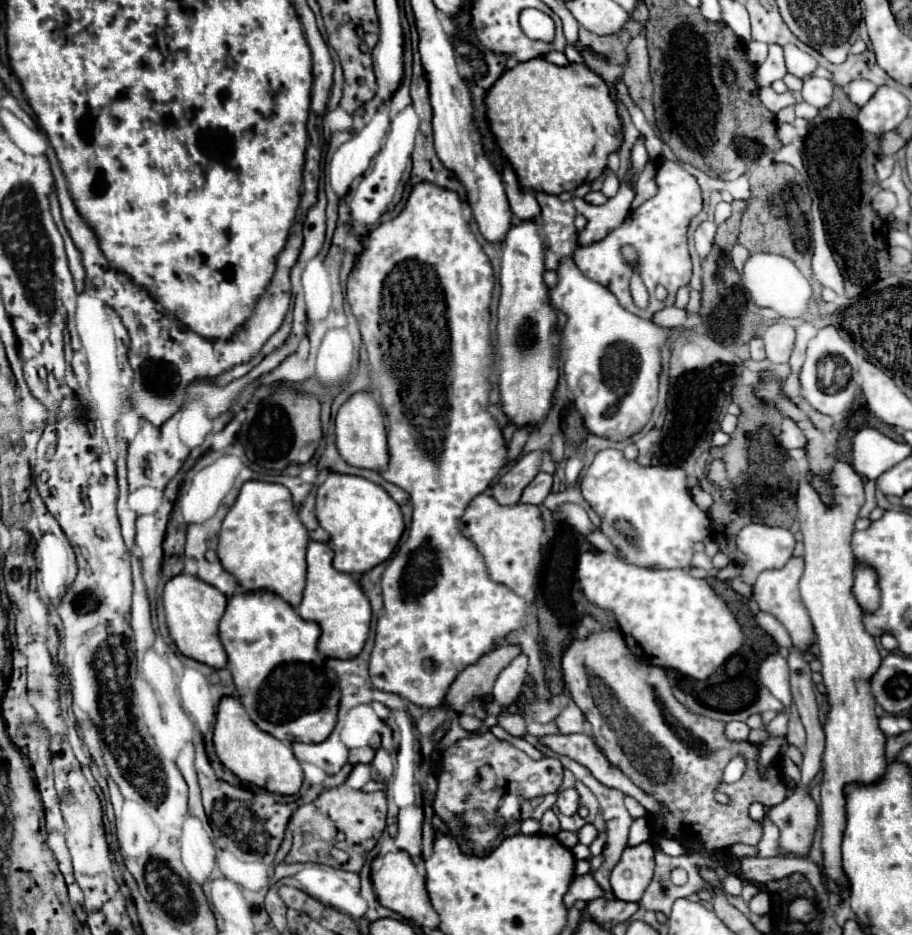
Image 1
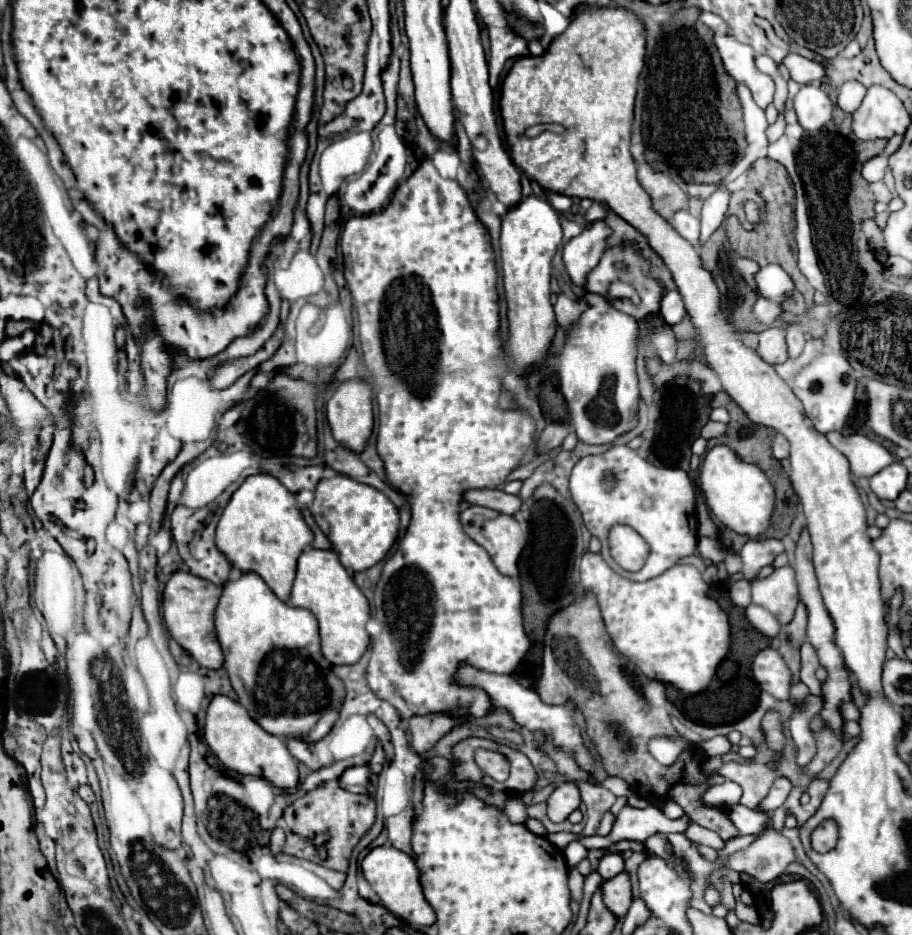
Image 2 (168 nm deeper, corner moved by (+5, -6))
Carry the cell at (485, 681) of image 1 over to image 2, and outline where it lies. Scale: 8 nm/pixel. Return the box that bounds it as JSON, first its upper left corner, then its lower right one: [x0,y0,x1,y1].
[409,714,455,754]

